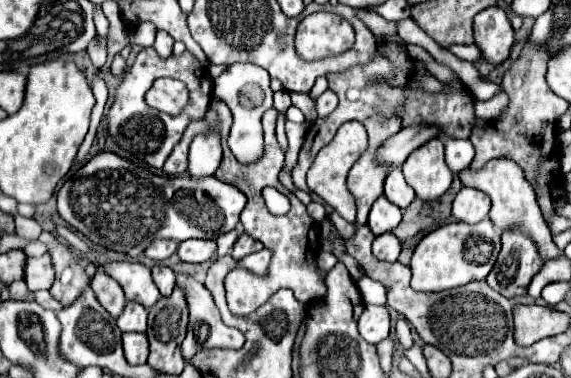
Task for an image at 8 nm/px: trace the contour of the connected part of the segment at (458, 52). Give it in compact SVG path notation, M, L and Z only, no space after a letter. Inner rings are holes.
M453 44L453 46L449 46L449 52L453 52L457 58L467 60L467 62L475 62L475 60L481 58L481 50L479 50L475 44L471 44L471 46L459 46L459 44Z

